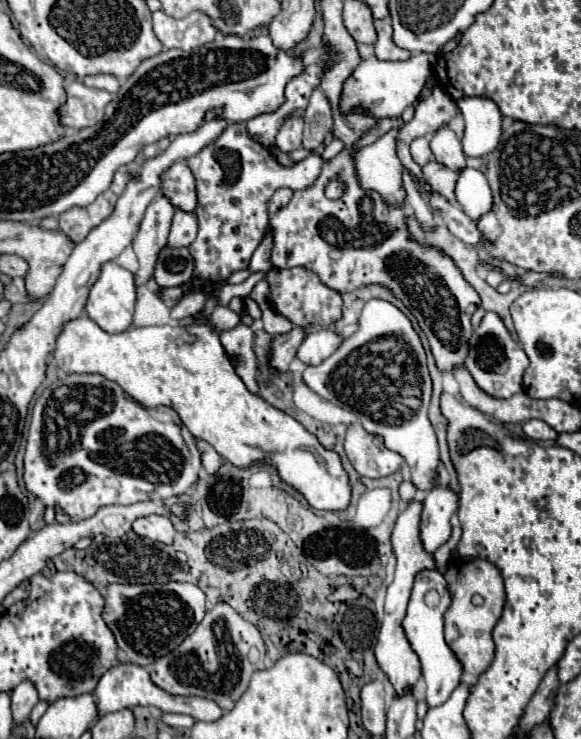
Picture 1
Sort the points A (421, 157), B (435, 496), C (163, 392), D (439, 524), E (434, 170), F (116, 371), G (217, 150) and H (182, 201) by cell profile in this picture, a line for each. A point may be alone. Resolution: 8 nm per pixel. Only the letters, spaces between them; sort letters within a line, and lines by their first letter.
A
B D
C F
E
G
H

